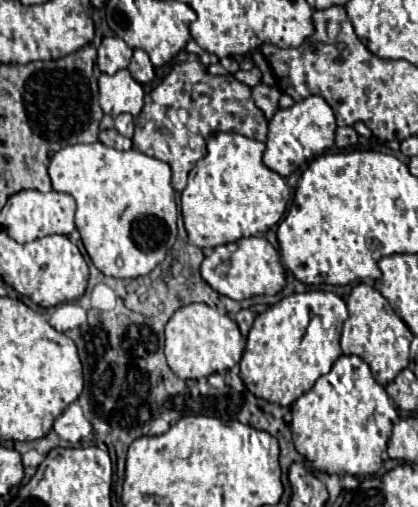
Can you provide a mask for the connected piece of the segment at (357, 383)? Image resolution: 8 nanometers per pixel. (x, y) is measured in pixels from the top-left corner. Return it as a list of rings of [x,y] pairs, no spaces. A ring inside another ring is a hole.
[[[342,355],[332,371],[300,395],[291,406],[290,430],[294,447],[318,471],[332,475],[372,475],[382,465],[382,453],[395,421],[399,421],[394,401],[376,383],[370,367],[356,355]]]

